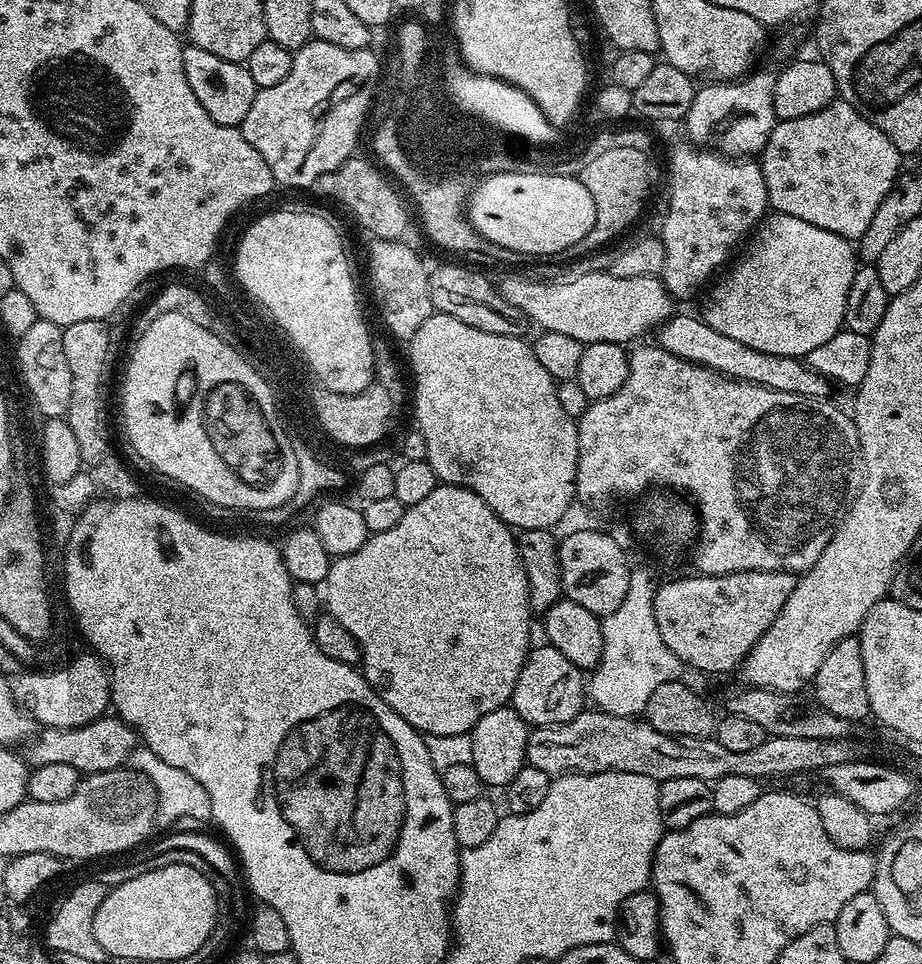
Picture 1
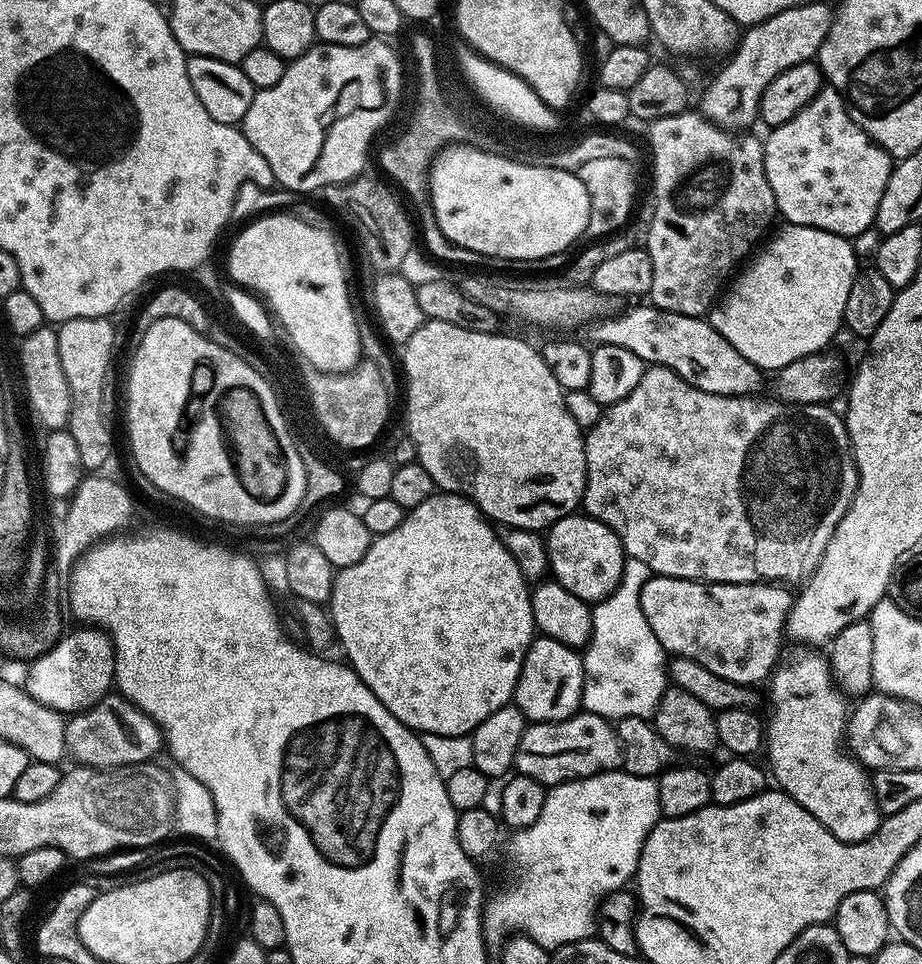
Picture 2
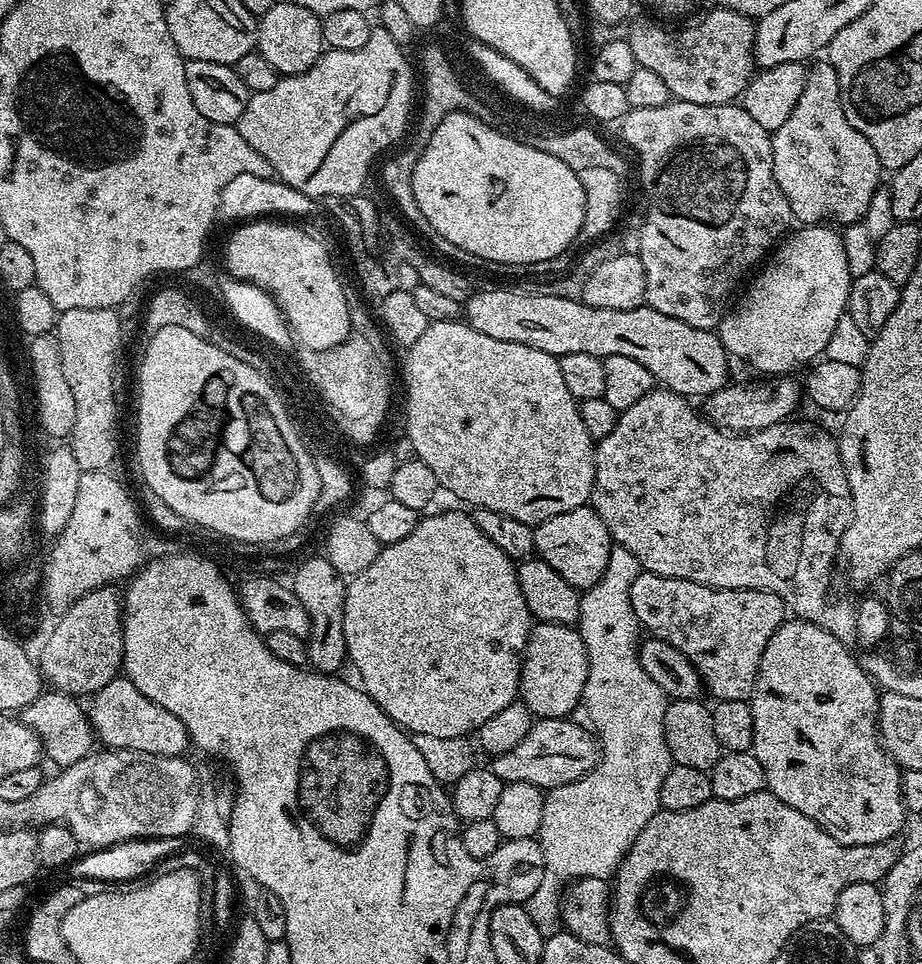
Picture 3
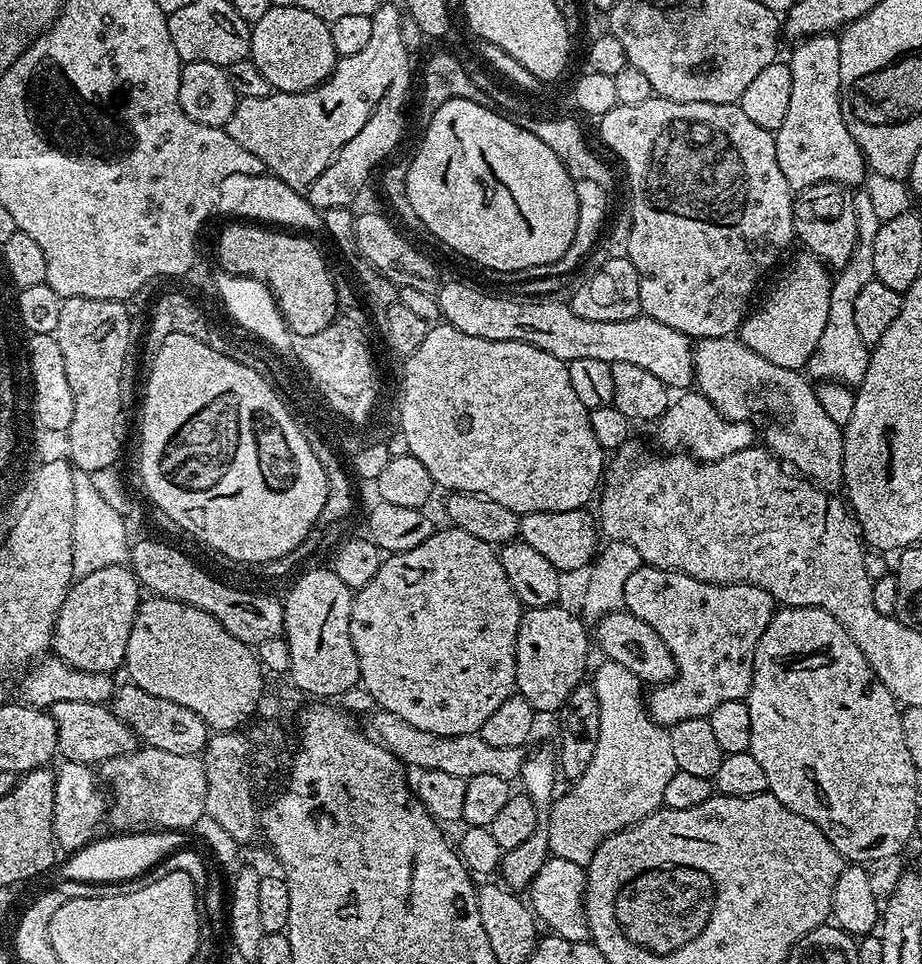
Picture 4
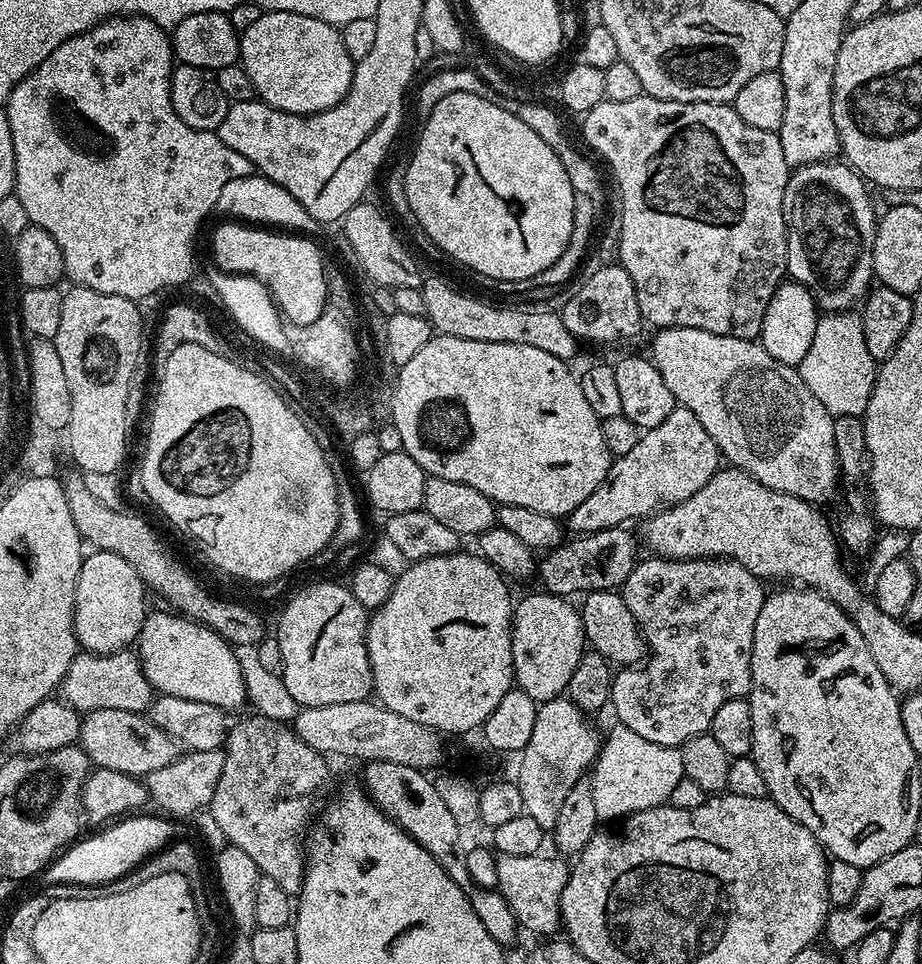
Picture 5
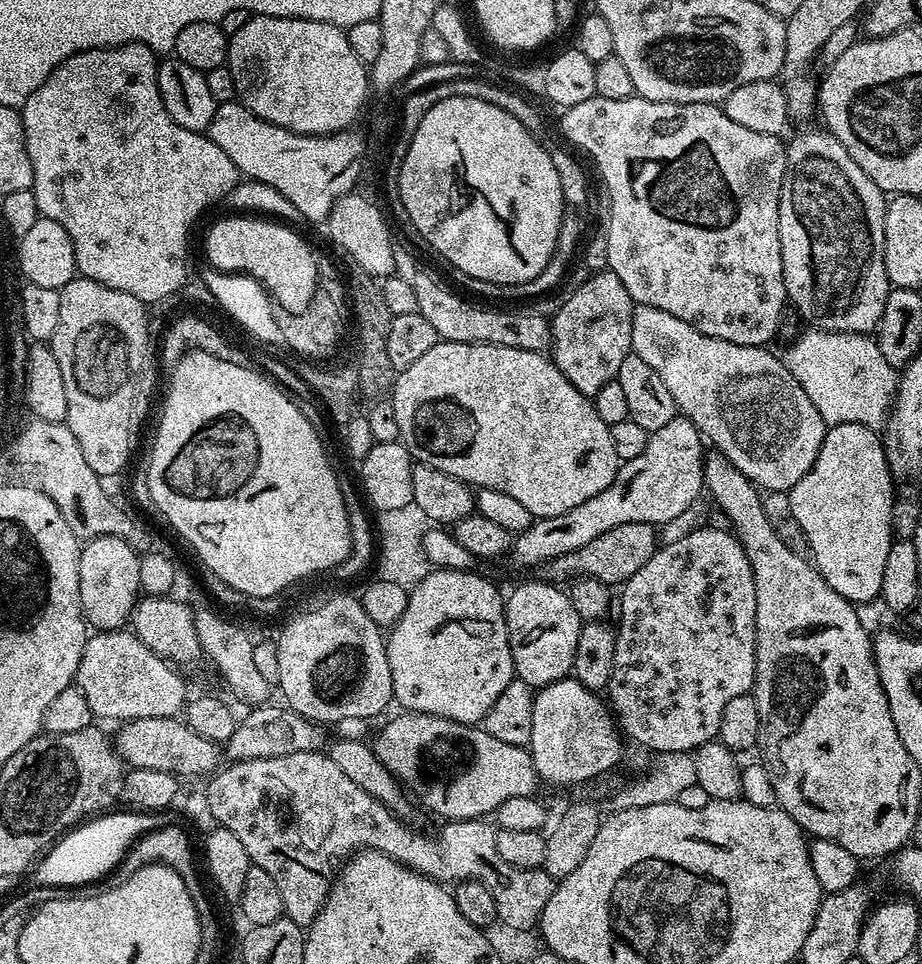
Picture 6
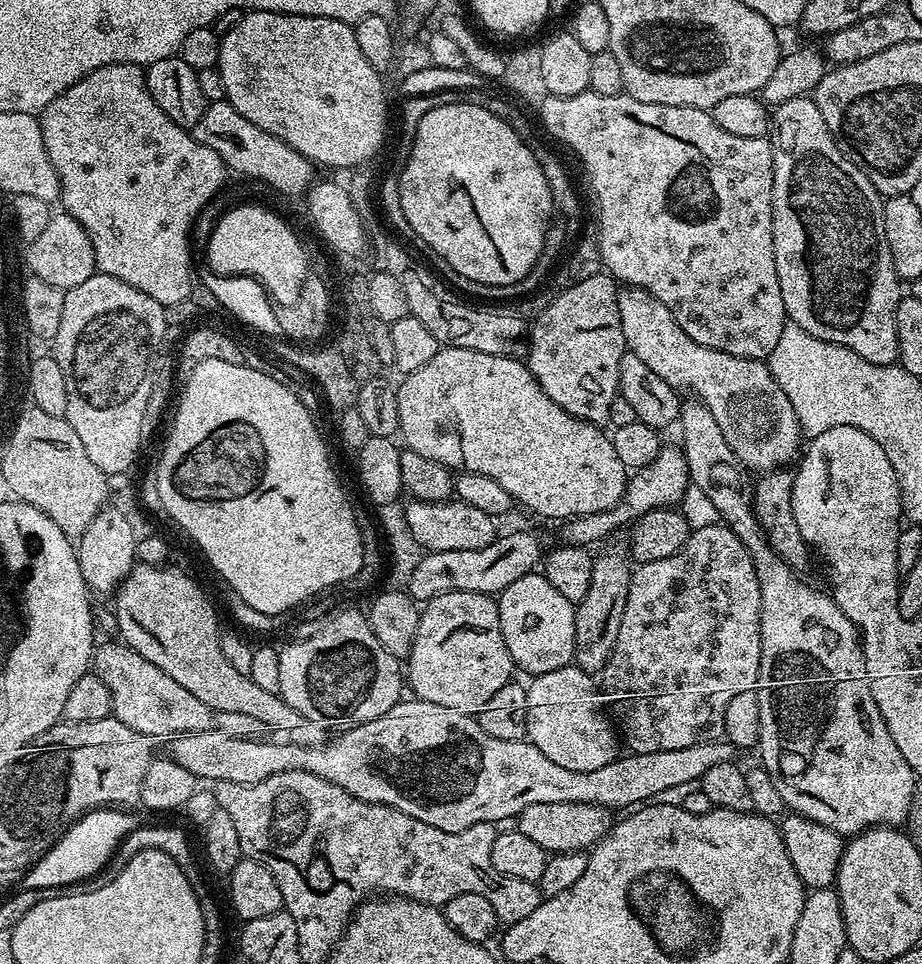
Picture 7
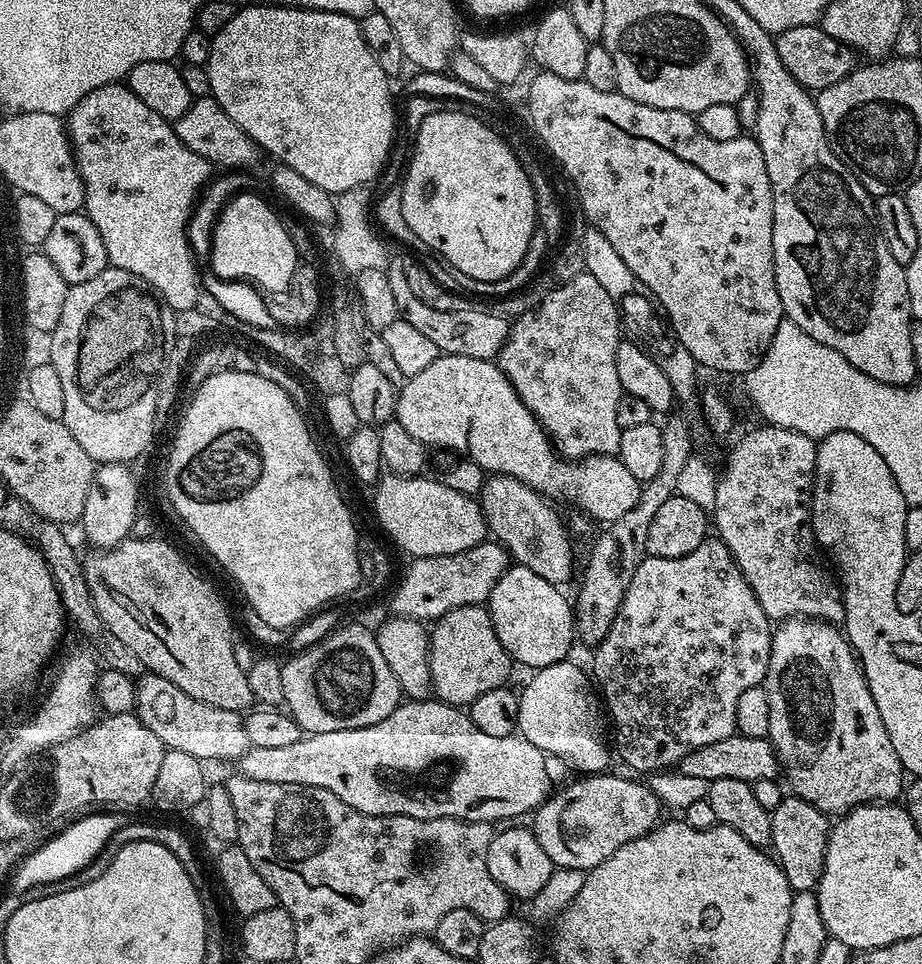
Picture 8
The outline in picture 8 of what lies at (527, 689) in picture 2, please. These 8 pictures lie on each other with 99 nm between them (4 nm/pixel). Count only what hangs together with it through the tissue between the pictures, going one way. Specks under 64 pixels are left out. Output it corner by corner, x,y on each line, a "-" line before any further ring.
519,566
509,567
502,578
498,578
492,596
486,601
486,607
494,622
494,634
498,634
498,642
502,642
517,665
525,664
529,670
537,670
569,659
568,651
572,648
572,640
574,644
574,608
560,592
563,591
557,585
546,582
546,578
538,578
534,570

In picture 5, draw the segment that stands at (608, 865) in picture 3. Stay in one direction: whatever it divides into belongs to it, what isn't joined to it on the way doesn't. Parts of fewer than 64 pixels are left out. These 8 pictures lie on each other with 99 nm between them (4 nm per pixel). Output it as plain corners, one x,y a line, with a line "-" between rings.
613,723
613,728
603,737
596,761
590,769
590,783
594,794
594,810
604,822
616,822
625,816
650,810
668,804
670,794
679,780
684,779
682,754
679,748
658,746
658,742
646,742
639,734
634,734
625,724

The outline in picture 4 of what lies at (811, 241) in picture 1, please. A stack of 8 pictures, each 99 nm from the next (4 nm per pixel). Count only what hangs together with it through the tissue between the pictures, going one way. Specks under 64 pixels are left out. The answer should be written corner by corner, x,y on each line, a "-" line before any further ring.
811,254
803,255
781,274
780,281
769,290
764,300
764,312
753,311
745,315
738,329
738,338
747,348
754,350
754,354
762,354
762,358
766,358
766,362
774,362
774,366
797,370
807,365
818,346
818,338
822,338
826,314
830,314
833,281
823,262

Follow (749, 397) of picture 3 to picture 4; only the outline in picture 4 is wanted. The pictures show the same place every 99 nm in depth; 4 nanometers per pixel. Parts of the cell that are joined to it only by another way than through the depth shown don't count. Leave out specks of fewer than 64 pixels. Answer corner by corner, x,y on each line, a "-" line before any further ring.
684,390
680,396
669,403
668,409
660,415
655,425
656,436
660,439
661,449
683,450
697,460
721,460
727,456
738,454
738,450
746,450
757,443
755,423
746,420
728,420
698,390

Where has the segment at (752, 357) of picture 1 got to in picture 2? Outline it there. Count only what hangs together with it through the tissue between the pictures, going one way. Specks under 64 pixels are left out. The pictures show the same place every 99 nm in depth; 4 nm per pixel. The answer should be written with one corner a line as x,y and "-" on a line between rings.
651,306
628,308
617,316
607,316
593,319
587,325
587,339
593,345
605,344
611,348
630,350
630,354
638,354
645,365
657,364
674,370
678,378
690,386
698,386
698,390
719,396
750,396
759,393
766,380
765,373
754,366
754,362
742,358
742,354
738,354
738,350
734,350
734,346
730,346
730,342
726,342
726,338
722,338
722,334
718,334
707,319
674,314

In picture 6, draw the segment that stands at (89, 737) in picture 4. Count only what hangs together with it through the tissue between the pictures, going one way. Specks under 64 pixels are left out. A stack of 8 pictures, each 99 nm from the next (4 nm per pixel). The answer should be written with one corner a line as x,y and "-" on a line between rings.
175,716
166,718
138,718
119,725
120,733
114,736
116,751
129,769
162,770
177,778
204,776
215,773
221,767
222,748
202,734
194,734
192,727

